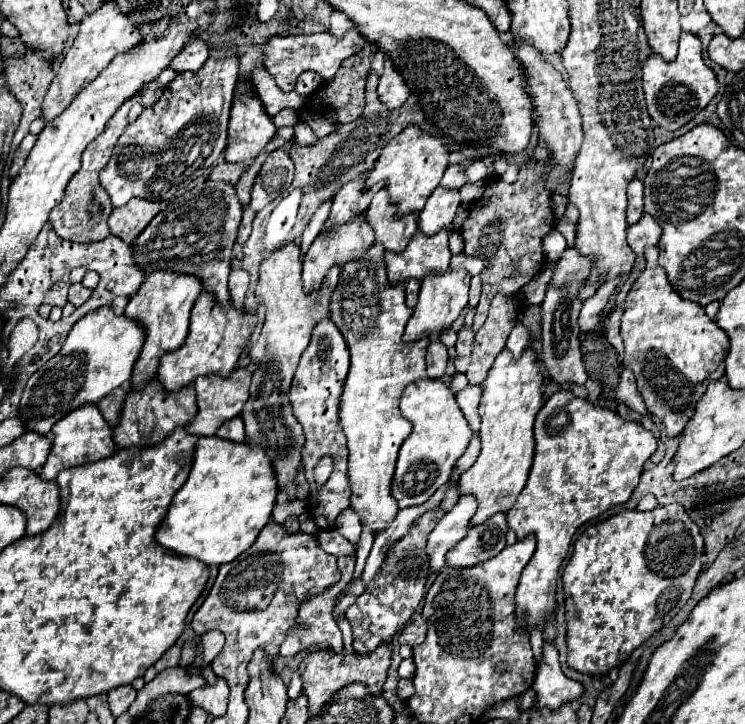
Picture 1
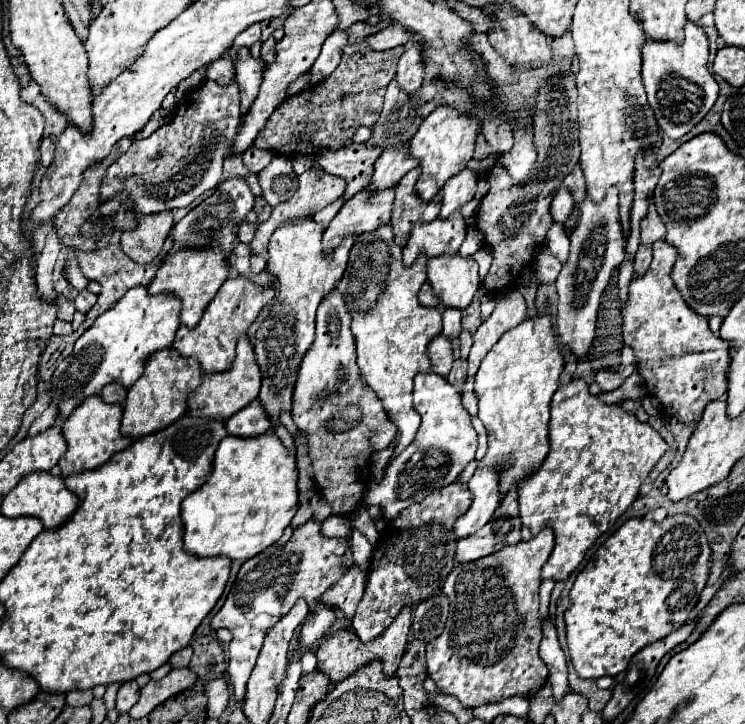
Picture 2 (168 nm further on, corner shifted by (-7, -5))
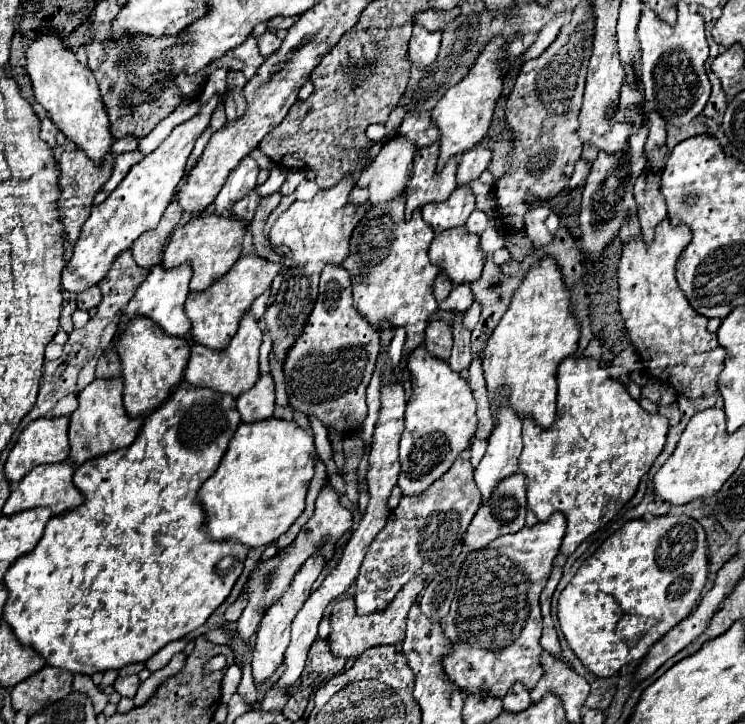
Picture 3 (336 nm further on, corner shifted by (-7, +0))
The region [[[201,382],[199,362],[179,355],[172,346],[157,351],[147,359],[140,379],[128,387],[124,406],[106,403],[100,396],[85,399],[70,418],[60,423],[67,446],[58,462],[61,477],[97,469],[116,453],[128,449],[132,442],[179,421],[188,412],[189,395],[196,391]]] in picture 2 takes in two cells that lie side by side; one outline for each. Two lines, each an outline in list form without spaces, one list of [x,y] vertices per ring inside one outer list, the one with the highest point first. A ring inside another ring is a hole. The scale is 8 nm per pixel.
[[[173,346],[151,355],[145,363],[145,370],[140,379],[128,387],[126,400],[122,406],[122,437],[132,439],[132,442],[142,440],[179,421],[188,412],[189,395],[196,391],[201,382],[202,371],[199,362],[179,355]]]
[[[93,396],[85,399],[70,418],[61,421],[62,435],[67,446],[66,452],[58,462],[61,477],[97,469],[110,461],[116,453],[128,449],[132,445],[132,439],[122,437],[121,418],[122,406],[106,403],[100,396]]]

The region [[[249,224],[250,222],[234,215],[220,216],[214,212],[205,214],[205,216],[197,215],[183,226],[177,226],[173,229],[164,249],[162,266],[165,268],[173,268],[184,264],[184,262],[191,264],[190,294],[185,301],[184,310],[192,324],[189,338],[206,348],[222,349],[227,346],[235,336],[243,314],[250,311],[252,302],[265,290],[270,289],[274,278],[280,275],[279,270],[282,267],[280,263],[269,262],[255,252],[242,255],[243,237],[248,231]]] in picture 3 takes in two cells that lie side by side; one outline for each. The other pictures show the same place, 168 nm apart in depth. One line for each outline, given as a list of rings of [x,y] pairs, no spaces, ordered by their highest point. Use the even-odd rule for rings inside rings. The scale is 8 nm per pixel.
[[[217,213],[197,215],[183,226],[177,226],[164,249],[162,266],[173,268],[189,262],[192,268],[190,292],[204,292],[215,279],[223,276],[242,256],[243,237],[250,222],[237,216],[220,216]]]
[[[258,253],[243,254],[223,276],[215,279],[204,292],[190,292],[185,301],[185,315],[192,327],[189,338],[206,348],[222,349],[235,336],[241,318],[265,290],[270,289],[274,278],[280,275],[282,265],[269,262]]]

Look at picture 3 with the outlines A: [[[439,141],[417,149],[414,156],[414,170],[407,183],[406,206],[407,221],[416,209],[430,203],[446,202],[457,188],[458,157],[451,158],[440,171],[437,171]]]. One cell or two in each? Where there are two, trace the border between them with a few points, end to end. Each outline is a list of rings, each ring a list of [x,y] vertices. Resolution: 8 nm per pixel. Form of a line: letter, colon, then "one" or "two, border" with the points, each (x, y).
A: one

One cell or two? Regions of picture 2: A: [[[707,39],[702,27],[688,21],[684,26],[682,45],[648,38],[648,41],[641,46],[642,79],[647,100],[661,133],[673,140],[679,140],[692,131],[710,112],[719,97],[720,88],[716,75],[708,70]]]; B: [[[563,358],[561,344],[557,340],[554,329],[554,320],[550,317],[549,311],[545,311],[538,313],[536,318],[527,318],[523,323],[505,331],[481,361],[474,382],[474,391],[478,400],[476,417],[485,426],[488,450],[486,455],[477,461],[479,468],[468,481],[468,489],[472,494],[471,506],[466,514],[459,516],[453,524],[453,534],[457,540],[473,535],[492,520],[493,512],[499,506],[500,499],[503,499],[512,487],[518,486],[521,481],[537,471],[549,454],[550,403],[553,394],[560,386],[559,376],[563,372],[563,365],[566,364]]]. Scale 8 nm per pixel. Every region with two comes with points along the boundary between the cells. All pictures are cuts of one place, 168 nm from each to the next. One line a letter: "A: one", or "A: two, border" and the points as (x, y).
A: one
B: two, border (479, 467), (481, 465), (493, 467), (497, 471), (497, 485), (500, 498)

